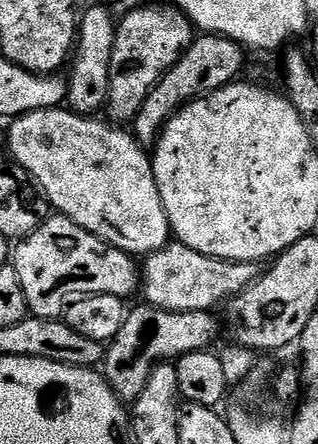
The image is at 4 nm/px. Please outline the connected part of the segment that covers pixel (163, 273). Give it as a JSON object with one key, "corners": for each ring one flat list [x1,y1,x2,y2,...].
{"corners":[[172,240,155,253,146,254,141,265,141,297,144,302,165,311,208,311,218,310,222,301,230,302,249,289,259,278,260,266,254,261,226,261,209,255,201,255,201,251,193,251,193,247,185,247,180,241]]}

